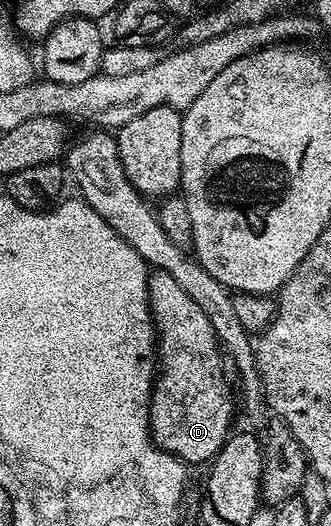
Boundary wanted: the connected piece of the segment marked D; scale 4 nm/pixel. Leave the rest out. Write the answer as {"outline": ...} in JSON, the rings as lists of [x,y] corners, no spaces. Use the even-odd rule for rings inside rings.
{"outline":[[[150,271],[149,308],[153,312],[153,323],[158,330],[157,373],[153,381],[153,397],[149,403],[149,426],[153,441],[165,452],[178,456],[186,466],[208,465],[219,454],[234,427],[235,392],[227,378],[223,378],[223,349],[215,334],[215,326],[211,326],[207,314],[199,310],[199,302],[194,302],[191,294],[187,294],[187,290],[183,290],[183,286],[179,286],[179,282],[175,282],[175,278],[171,278],[171,274],[166,272]]]}

